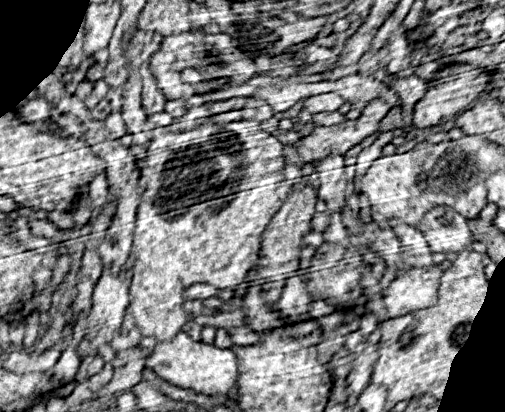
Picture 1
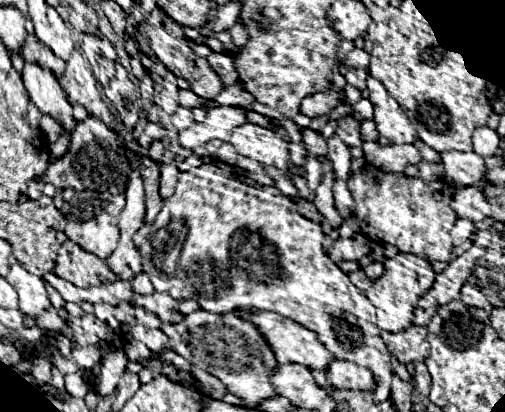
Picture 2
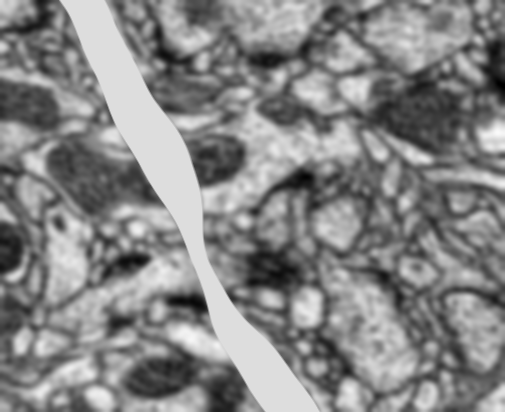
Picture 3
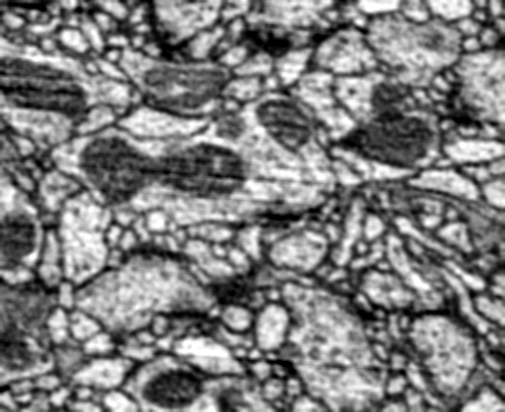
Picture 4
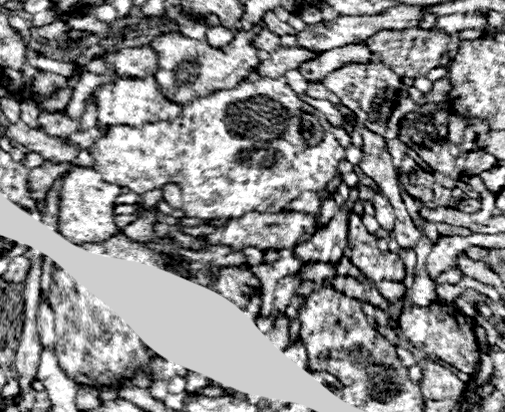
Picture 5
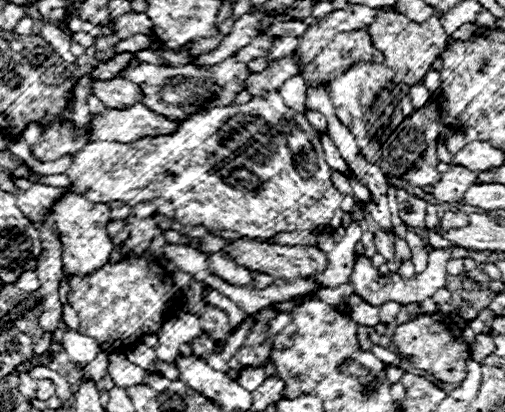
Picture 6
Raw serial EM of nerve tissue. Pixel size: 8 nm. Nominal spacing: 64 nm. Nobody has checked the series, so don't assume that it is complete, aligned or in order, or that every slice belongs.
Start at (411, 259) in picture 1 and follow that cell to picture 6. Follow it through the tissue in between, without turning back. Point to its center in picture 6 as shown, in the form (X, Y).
(273, 388)

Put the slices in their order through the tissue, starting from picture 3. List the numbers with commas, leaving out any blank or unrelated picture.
3, 4, 2, 6, 5, 1

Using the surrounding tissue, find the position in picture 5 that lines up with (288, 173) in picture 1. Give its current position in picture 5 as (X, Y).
(308, 202)

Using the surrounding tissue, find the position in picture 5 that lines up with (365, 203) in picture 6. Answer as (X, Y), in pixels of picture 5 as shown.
(371, 167)

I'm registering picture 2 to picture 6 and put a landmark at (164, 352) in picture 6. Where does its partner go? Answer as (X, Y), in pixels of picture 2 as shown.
(409, 152)

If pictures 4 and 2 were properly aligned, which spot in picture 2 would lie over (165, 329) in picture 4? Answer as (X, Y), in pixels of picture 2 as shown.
(404, 166)

